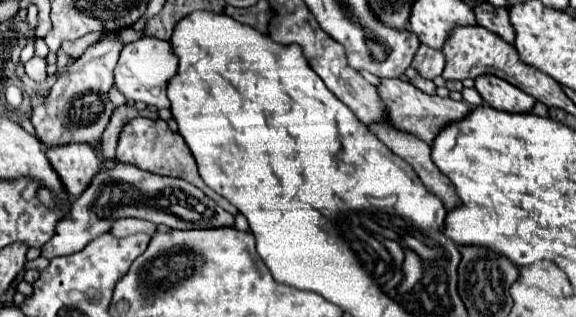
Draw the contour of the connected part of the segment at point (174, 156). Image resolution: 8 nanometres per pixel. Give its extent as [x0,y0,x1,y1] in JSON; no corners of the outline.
[117,117,239,215]

